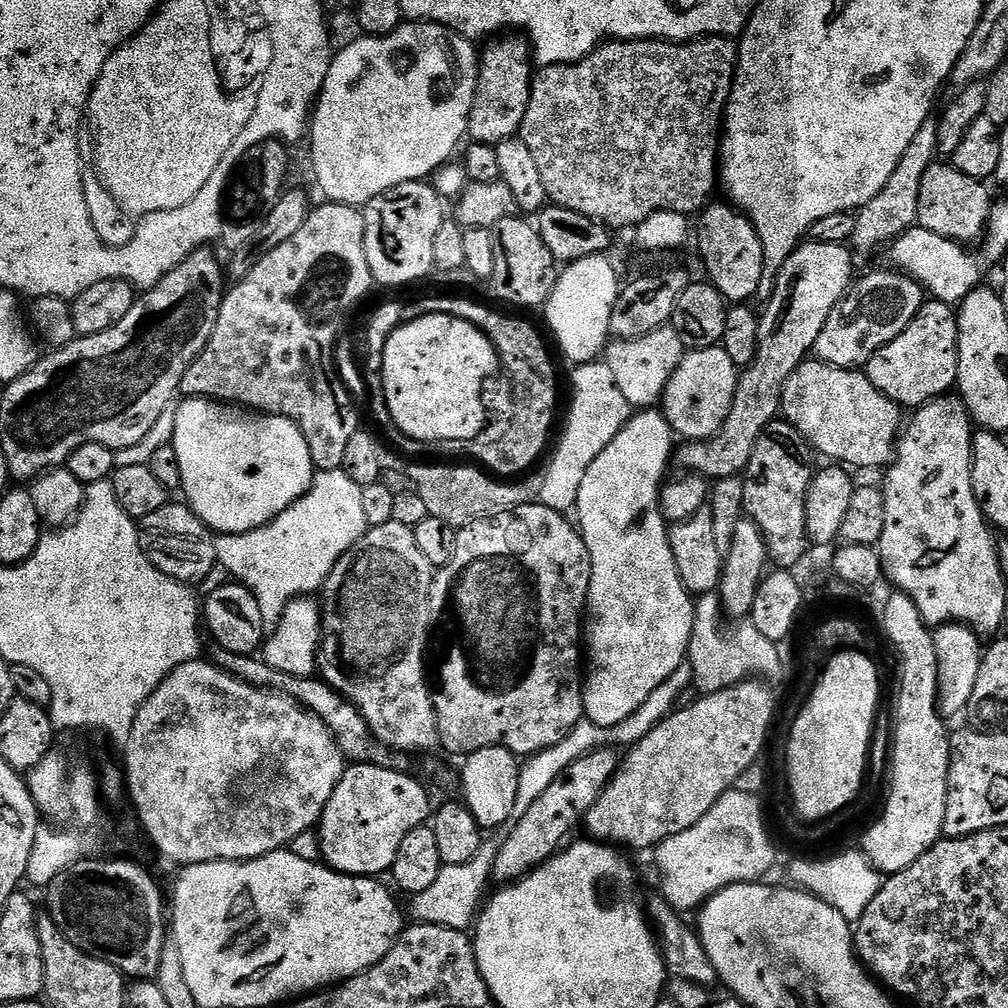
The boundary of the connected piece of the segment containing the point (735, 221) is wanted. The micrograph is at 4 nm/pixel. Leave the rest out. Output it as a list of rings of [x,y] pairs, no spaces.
[[[712,202],[699,213],[700,221],[694,224],[694,242],[700,251],[700,260],[708,271],[707,279],[717,288],[725,301],[740,306],[756,295],[762,277],[762,242],[756,227],[739,208],[731,203]]]

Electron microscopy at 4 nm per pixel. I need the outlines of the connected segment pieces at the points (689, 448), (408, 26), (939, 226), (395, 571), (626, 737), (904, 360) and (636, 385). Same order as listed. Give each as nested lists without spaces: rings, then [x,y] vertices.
[[[809,239],[800,243],[790,258],[786,258],[778,270],[772,297],[763,305],[764,313],[759,313],[756,356],[739,373],[736,397],[726,422],[710,440],[681,443],[681,448],[679,445],[674,452],[675,467],[677,464],[685,473],[707,476],[712,482],[740,476],[748,467],[762,430],[766,430],[766,426],[777,419],[780,412],[786,378],[794,374],[799,364],[803,364],[815,349],[816,339],[826,324],[830,310],[834,310],[836,303],[854,283],[851,255],[853,253],[845,245]]]
[[[404,22],[385,36],[361,35],[359,39],[353,44],[346,45],[341,52],[339,49],[333,55],[332,65],[326,74],[324,89],[321,90],[310,117],[312,172],[316,175],[317,186],[324,191],[323,199],[333,204],[351,204],[353,206],[369,204],[371,200],[378,198],[394,186],[402,186],[406,182],[414,182],[415,180],[427,181],[433,173],[445,167],[455,157],[452,155],[455,154],[456,147],[458,147],[458,152],[468,136],[468,119],[470,118],[470,110],[474,106],[476,87],[480,77],[480,58],[477,45],[473,41],[467,40],[466,37],[460,36],[457,32],[453,32],[452,29],[443,28],[441,24]]]
[[[933,162],[922,174],[922,186],[918,190],[916,219],[919,227],[947,240],[956,240],[965,246],[971,245],[971,240],[981,235],[992,212],[994,196],[991,196],[984,187],[981,181],[962,174],[953,168],[951,163]]]
[[[393,518],[386,526],[369,528],[361,540],[338,558],[318,600],[320,649],[316,653],[316,667],[319,679],[325,680],[359,710],[381,744],[400,754],[428,752],[438,744],[430,676],[424,673],[428,627],[434,624],[432,604],[428,601],[434,569],[426,562],[422,550],[418,550],[412,529],[411,523],[403,524],[400,518]]]
[[[685,662],[678,670],[674,670],[674,674],[670,674],[670,678],[666,678],[666,682],[662,682],[662,686],[658,686],[658,690],[654,690],[654,694],[650,694],[650,698],[646,698],[646,702],[642,702],[642,706],[638,706],[638,710],[634,710],[634,714],[630,714],[630,718],[626,718],[626,722],[618,722],[618,726],[603,728],[594,726],[594,722],[586,718],[582,719],[578,722],[578,726],[574,726],[574,730],[570,730],[566,738],[562,738],[562,742],[558,742],[553,748],[546,748],[542,752],[536,752],[527,757],[520,766],[514,817],[519,818],[522,814],[526,814],[526,810],[530,810],[534,802],[538,802],[539,795],[550,786],[550,782],[554,782],[554,778],[558,778],[558,774],[562,774],[562,770],[566,770],[566,766],[570,766],[570,762],[578,762],[578,758],[582,758],[587,752],[593,752],[596,748],[621,746],[620,744],[631,746],[642,738],[646,738],[646,734],[650,734],[650,730],[654,730],[654,726],[661,724],[681,703],[680,695],[687,688],[689,690],[692,687],[692,668],[688,662]]]
[[[929,299],[914,314],[910,326],[894,338],[894,342],[886,342],[867,362],[866,375],[870,382],[886,398],[890,398],[901,409],[915,410],[939,396],[949,395],[956,388],[956,375],[958,374],[958,326],[956,325],[957,309],[953,305],[941,300]]]
[[[665,326],[633,340],[613,339],[603,353],[602,360],[614,374],[626,402],[636,410],[652,410],[663,401],[668,379],[679,366],[685,351],[682,338],[678,338],[678,330]]]

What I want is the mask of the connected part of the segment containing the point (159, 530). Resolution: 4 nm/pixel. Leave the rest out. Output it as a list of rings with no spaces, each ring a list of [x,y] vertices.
[[[170,502],[138,522],[140,545],[148,561],[162,573],[185,586],[199,585],[210,570],[218,567],[213,533],[192,513],[187,503]]]

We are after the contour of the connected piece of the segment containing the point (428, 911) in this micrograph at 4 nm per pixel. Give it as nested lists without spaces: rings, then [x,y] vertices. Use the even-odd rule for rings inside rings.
[[[488,838],[478,850],[478,854],[474,854],[474,858],[469,858],[467,862],[461,862],[458,866],[446,864],[440,868],[437,880],[429,888],[422,890],[422,894],[411,897],[413,916],[411,919],[417,924],[471,929],[485,899],[484,891],[487,890],[488,884],[490,885],[492,866],[499,849],[500,840]]]

